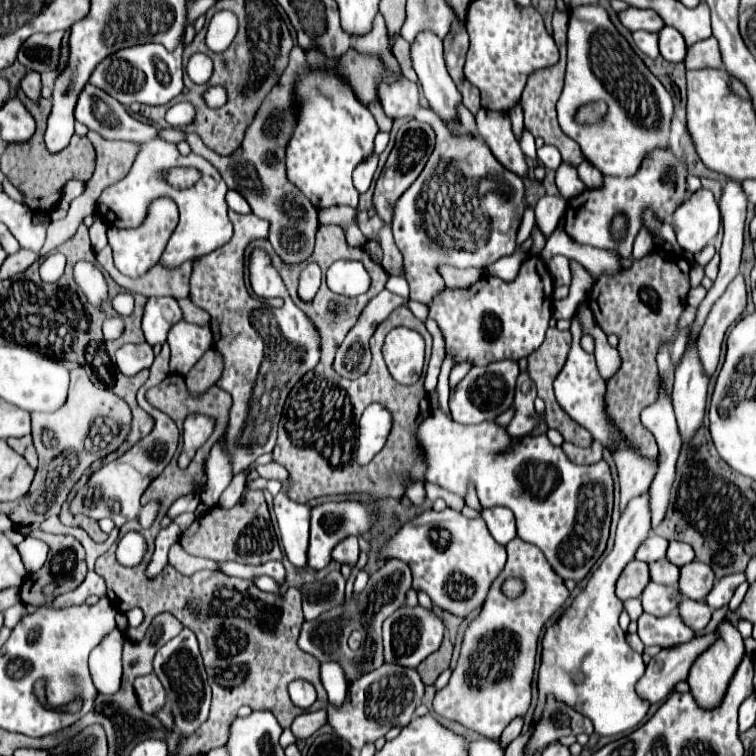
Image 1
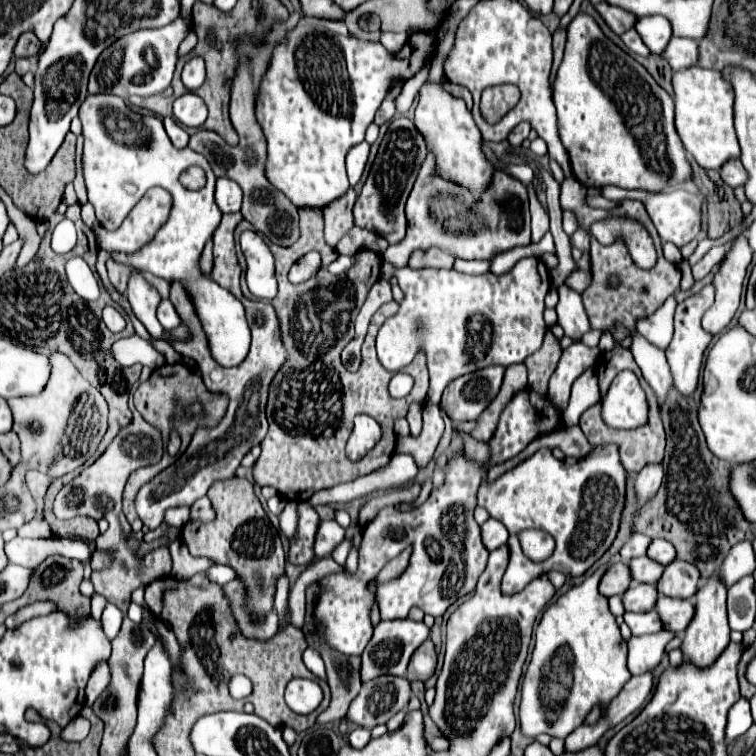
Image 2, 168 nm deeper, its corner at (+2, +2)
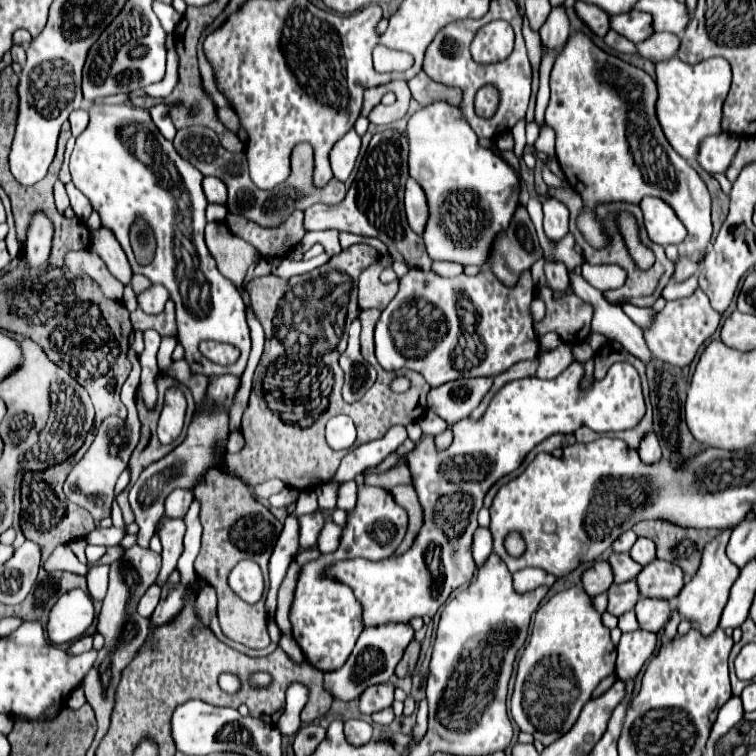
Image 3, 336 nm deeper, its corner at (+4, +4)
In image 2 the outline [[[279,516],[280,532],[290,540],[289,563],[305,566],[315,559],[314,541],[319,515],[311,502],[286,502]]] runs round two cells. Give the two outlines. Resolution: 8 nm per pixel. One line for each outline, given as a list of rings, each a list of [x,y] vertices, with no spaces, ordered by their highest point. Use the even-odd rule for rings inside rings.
[[[299,502],[296,520],[296,533],[290,539],[289,563],[305,566],[315,559],[314,541],[316,527],[319,525],[319,515],[311,502]]]
[[[286,502],[286,506],[284,507],[282,513],[279,516],[280,522],[280,532],[284,533],[286,537],[290,540],[293,539],[293,536],[296,533],[296,520],[297,520],[297,510],[298,503],[297,502]]]

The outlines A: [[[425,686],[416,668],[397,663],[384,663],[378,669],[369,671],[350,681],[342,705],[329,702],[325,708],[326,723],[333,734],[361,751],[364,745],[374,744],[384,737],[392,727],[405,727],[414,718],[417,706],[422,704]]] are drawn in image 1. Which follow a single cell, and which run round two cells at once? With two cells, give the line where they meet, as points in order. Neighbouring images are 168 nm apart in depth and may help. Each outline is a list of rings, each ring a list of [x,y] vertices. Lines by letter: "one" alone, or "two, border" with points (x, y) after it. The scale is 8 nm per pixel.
A: one

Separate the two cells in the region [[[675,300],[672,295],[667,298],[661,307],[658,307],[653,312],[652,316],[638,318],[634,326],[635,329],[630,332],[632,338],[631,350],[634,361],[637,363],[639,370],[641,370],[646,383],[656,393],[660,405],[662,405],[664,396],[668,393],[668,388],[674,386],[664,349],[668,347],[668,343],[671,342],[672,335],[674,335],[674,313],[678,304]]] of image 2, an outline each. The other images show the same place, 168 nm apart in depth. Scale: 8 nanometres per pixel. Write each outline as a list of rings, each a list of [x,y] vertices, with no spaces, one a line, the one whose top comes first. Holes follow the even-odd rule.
[[[673,295],[668,297],[652,316],[638,318],[634,326],[640,335],[661,350],[668,347],[674,335],[674,313],[678,304],[675,300]]]
[[[637,330],[630,332],[632,338],[632,356],[637,363],[646,383],[651,386],[658,397],[658,403],[662,405],[668,388],[674,386],[671,370],[668,366],[664,350],[647,341]]]

